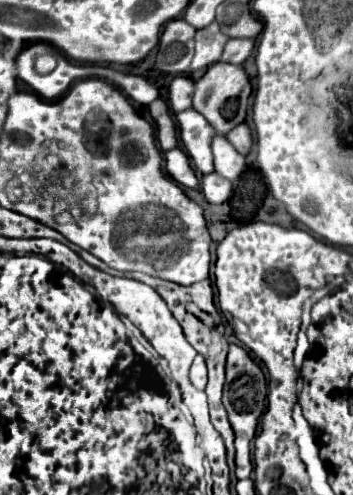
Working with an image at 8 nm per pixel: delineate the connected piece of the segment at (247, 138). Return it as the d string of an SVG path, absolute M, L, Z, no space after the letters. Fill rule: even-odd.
M246 122L238 124L236 128L232 128L232 130L226 134L226 138L232 142L232 146L234 146L240 154L246 156L246 154L250 152L250 146L252 146L252 130L248 128Z

